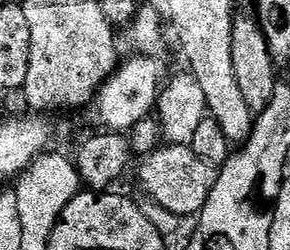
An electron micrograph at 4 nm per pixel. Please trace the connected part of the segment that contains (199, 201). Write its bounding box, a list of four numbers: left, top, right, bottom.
[140,145,216,220]

